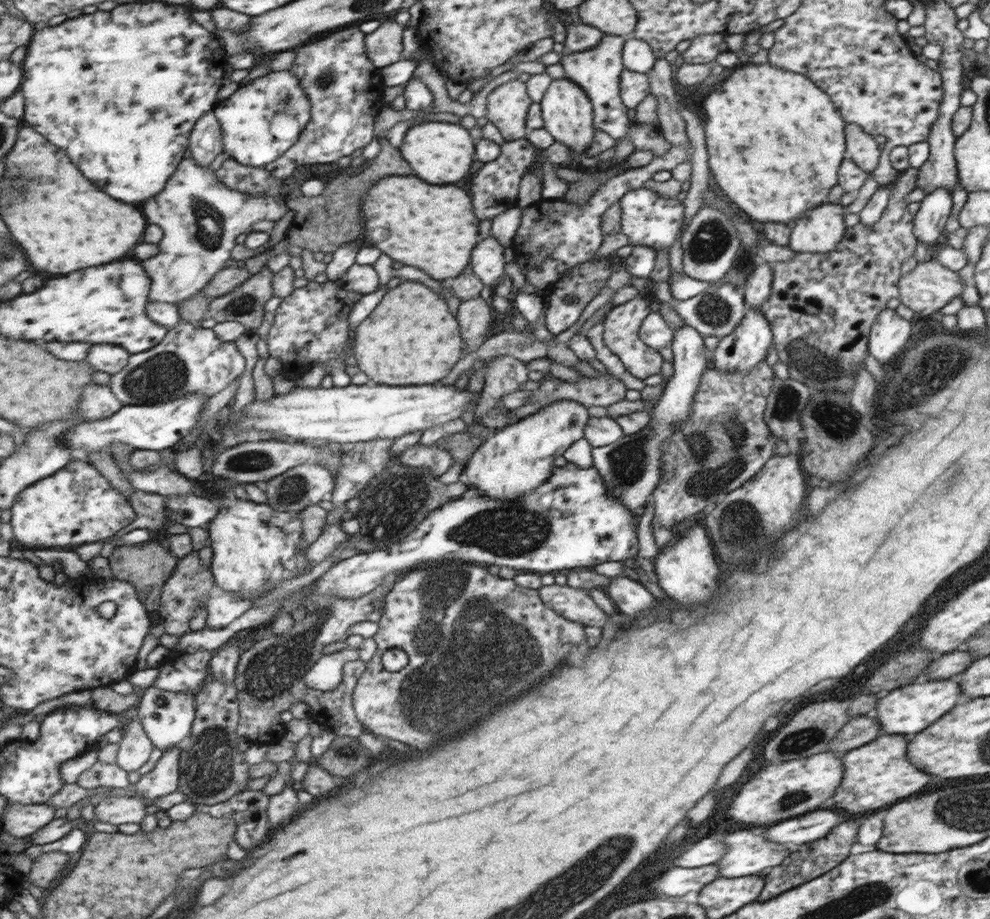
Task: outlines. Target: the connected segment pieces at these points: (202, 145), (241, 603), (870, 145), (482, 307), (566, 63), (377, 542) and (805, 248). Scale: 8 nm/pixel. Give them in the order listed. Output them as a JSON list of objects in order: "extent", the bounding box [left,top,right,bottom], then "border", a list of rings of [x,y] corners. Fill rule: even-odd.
[{"extent":[189,112,223,167],"border":[[[207,112],[196,124],[190,136],[189,150],[197,164],[209,167],[209,164],[223,154],[223,134],[221,124],[215,116],[215,112]]]},{"extent":[206,591,258,630],"border":[[[217,591],[208,602],[209,617],[206,627],[213,630],[227,628],[253,606],[256,598],[258,597],[243,599],[233,592]]]},{"extent":[845,124,880,173],"border":[[[847,124],[845,128],[845,149],[859,169],[870,173],[877,166],[880,150],[873,137],[856,124]]]},{"extent":[457,297,491,352],"border":[[[481,297],[460,301],[457,320],[460,321],[462,346],[465,346],[467,352],[475,352],[491,335],[489,301]]]},{"extent":[558,34,634,141],"border":[[[604,34],[599,44],[593,46],[590,50],[571,52],[560,56],[558,62],[564,70],[565,78],[575,82],[588,95],[588,99],[591,100],[594,113],[593,127],[597,127],[597,130],[602,130],[615,141],[625,136],[627,130],[629,130],[627,108],[624,106],[623,100],[619,100],[619,74],[624,70],[624,40],[629,38],[634,38],[634,36],[630,34],[623,38]]]},{"extent":[348,462,466,553],"border":[[[391,462],[355,496],[361,501],[355,513],[361,535],[355,540],[348,541],[348,547],[366,553],[399,542],[399,539],[411,533],[419,522],[433,513],[435,508],[447,500],[459,499],[466,490],[461,482],[441,484],[425,469],[407,468]]]},{"extent":[788,203,845,254],"border":[[[833,203],[821,204],[817,208],[811,208],[804,216],[793,220],[790,225],[788,248],[797,253],[825,254],[836,250],[836,244],[845,234],[843,224],[843,207],[833,206]]]}]

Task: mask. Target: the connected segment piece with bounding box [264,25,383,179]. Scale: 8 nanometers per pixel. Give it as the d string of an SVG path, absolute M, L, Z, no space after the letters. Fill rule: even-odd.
M357 25L329 34L317 44L309 44L309 48L299 48L297 52L293 72L301 76L301 84L305 84L305 92L312 100L312 118L305 128L305 136L301 136L301 140L281 156L281 160L264 166L281 179L292 176L297 166L337 162L353 150L363 148L373 136L371 120L377 114L375 110L369 112L369 108L375 106L373 102L381 102L383 92L383 88L377 88L379 72L365 52L364 34Z

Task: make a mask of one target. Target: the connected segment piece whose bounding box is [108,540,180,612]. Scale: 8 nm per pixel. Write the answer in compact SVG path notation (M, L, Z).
M153 540L145 541L137 545L122 545L115 547L112 554L108 557L109 565L114 578L125 580L136 589L140 601L145 604L149 612L157 612L162 604L162 588L171 575L177 571L179 558L175 556L169 548L161 546L161 550L157 550L159 544Z

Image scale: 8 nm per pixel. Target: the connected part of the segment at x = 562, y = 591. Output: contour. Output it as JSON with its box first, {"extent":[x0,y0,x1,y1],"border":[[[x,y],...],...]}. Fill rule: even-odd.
{"extent":[538,584,605,629],"border":[[[551,584],[551,586],[541,586],[538,593],[545,606],[551,607],[567,620],[577,621],[585,626],[596,626],[599,629],[605,626],[605,613],[593,603],[585,588]]]}

